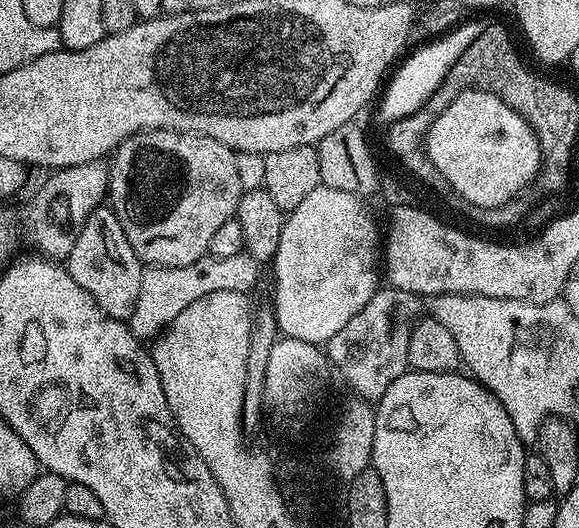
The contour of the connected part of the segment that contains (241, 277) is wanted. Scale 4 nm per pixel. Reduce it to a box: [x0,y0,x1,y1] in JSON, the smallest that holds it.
[126,253,261,341]

